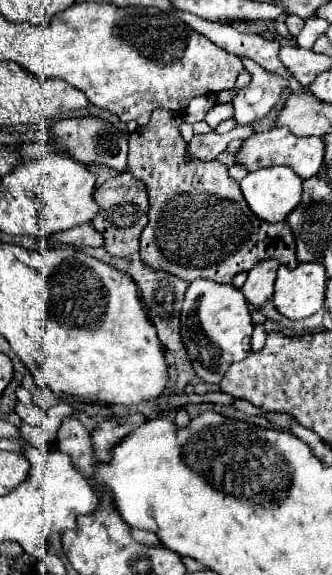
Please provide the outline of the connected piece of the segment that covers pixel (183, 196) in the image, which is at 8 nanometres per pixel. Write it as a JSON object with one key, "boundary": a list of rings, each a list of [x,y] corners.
{"boundary":[[[155,110],[151,114],[151,122],[147,126],[137,128],[137,132],[129,136],[129,172],[145,184],[151,202],[149,224],[141,234],[139,248],[143,264],[153,270],[163,270],[173,276],[179,276],[185,282],[205,278],[221,284],[229,284],[235,274],[249,272],[253,264],[263,262],[267,258],[273,258],[279,264],[285,264],[287,268],[295,268],[299,262],[295,256],[295,240],[289,226],[285,222],[267,224],[259,220],[251,212],[251,208],[247,208],[239,184],[229,178],[227,166],[219,160],[187,160],[183,154],[187,142],[179,136],[179,122],[181,116],[177,112]]]}

